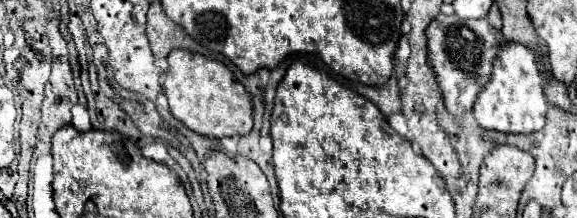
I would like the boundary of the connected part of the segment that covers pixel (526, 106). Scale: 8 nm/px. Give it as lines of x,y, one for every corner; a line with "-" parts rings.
505,42
497,54
491,82
483,88
483,92
475,102
475,108
473,108
475,120
479,122
479,126
487,130
531,134
545,124
547,108
549,106
543,92
543,78
537,68
535,54
523,44

